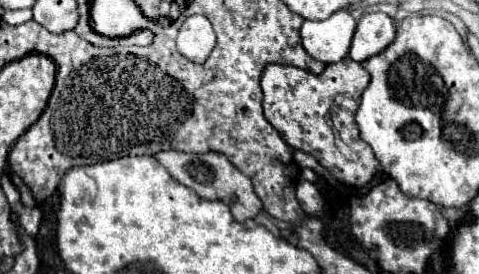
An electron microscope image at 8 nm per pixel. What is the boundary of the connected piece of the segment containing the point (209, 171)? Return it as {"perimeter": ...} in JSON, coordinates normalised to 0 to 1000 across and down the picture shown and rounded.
{"perimeter":[[[347,547],[347,555],[326,555],[322,577],[355,628],[355,642],[363,657],[401,686],[418,723],[468,737],[480,759],[493,810],[514,810],[522,796],[534,796],[547,774],[547,737],[539,730],[522,650],[514,635],[505,635],[468,562],[455,562],[455,555],[388,562],[388,555]]]}

